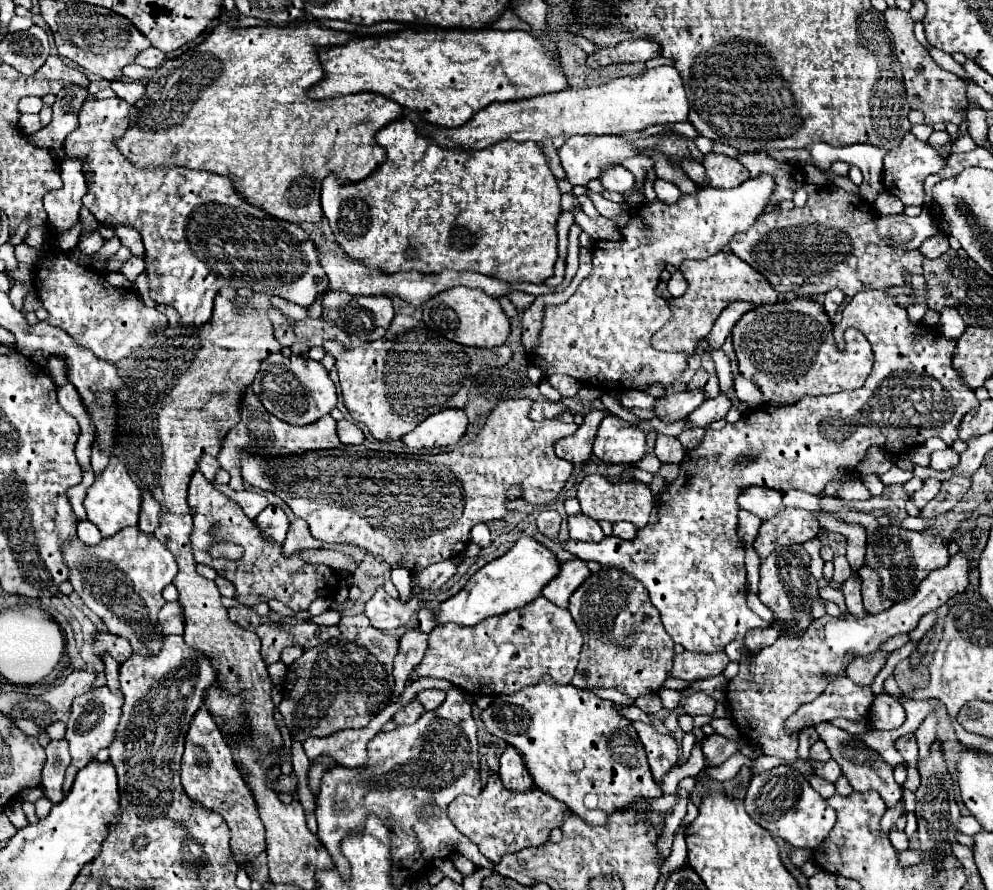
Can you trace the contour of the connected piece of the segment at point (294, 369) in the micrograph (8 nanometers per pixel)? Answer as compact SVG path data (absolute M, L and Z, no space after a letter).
M270 354L260 366L252 390L270 414L294 426L312 424L336 408L336 386L330 380L328 372L320 362L300 358L296 354L292 354L290 358L284 358L282 354Z

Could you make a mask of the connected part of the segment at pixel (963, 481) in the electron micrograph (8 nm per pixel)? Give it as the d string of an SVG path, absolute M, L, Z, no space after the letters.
M954 474L954 478L948 482L942 482L940 492L920 510L920 518L928 520L928 518L934 518L938 514L952 510L962 500L962 496L970 488L970 484L972 484L972 480L964 478L960 474Z

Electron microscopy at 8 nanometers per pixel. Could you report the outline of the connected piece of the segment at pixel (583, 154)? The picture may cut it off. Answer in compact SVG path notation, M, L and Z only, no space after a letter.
M572 136L558 150L558 156L562 158L562 168L566 172L566 180L570 184L586 186L590 180L600 176L602 168L608 162L620 164L624 158L636 156L636 148L626 138L622 138L622 136Z

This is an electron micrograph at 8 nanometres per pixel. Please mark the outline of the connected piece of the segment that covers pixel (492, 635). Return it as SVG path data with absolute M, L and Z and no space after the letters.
M540 596L520 610L488 618L472 628L456 624L434 628L428 650L414 674L416 678L444 678L474 698L514 694L524 686L538 684L544 676L550 676L558 684L570 684L580 648L582 634L570 612Z

